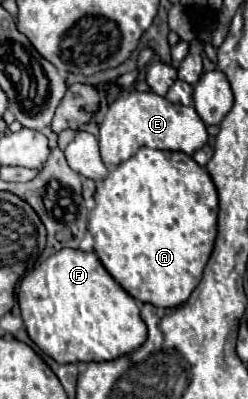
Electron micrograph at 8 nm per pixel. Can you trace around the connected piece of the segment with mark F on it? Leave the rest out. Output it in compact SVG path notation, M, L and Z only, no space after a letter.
M73 248L55 252L21 280L17 300L29 338L59 364L115 360L131 354L147 340L147 326L139 316L137 302L111 278L95 252L81 252Z

